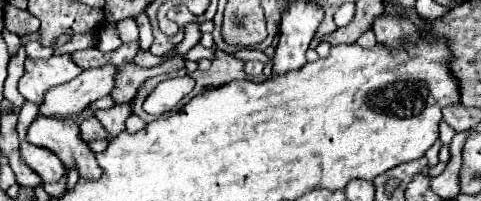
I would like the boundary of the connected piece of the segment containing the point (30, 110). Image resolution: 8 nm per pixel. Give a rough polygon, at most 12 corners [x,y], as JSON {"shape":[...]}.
{"shape":[[25,100],[16,125],[20,143],[39,107]]}

